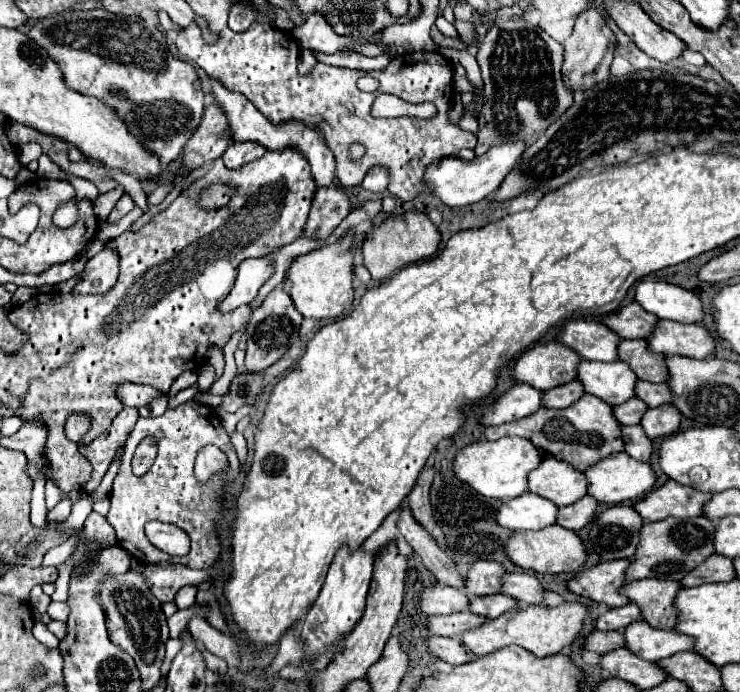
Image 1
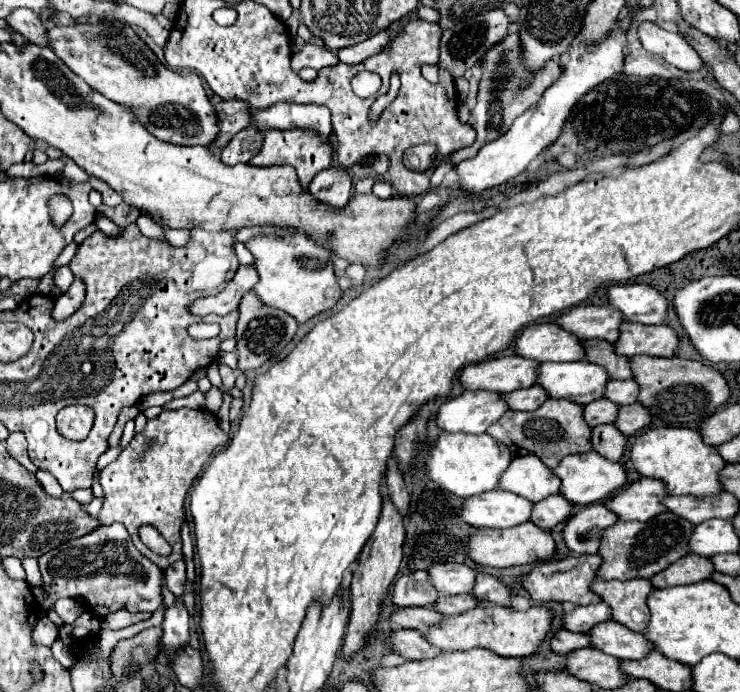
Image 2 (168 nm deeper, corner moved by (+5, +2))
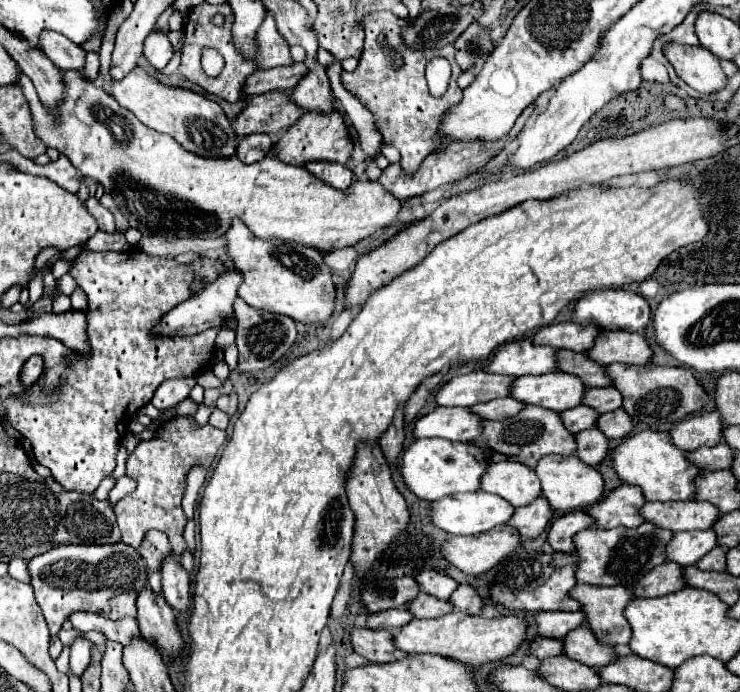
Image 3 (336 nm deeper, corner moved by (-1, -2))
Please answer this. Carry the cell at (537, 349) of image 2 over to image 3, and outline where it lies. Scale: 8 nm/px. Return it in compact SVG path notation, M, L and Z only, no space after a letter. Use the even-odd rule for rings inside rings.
M530 339L512 341L496 351L492 361L484 365L484 371L510 377L542 375L554 371L554 351L550 347L534 347Z

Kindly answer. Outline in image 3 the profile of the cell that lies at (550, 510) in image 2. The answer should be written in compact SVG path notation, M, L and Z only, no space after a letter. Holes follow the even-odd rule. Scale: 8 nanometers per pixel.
M538 497L530 505L514 509L512 517L508 519L508 525L514 527L522 539L534 539L546 529L550 521L552 521L552 511L550 507L546 507L546 499Z

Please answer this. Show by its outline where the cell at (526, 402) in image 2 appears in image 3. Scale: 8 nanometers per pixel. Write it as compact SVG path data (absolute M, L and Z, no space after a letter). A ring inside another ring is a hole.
M492 399L488 403L476 403L474 407L470 407L470 411L482 419L508 419L512 415L516 415L522 409L522 403L514 403L514 399Z

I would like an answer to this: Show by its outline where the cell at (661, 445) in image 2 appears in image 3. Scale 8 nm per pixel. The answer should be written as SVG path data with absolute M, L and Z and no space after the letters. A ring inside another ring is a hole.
M638 431L624 439L612 453L612 469L622 483L642 489L646 501L690 501L694 499L694 475L700 471L694 467L684 451L678 451L670 443L668 433Z

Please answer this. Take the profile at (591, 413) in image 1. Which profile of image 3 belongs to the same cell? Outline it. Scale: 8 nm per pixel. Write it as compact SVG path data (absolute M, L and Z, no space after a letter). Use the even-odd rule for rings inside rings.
M582 405L562 411L562 413L546 411L544 407L524 407L520 413L516 413L510 419L484 421L482 433L476 439L472 439L470 443L474 443L478 449L482 449L482 445L484 445L494 453L512 457L526 467L534 467L542 455L552 455L552 453L572 455L574 453L574 435L572 433L592 429L594 419L598 419L598 413L590 411L590 407L582 407Z

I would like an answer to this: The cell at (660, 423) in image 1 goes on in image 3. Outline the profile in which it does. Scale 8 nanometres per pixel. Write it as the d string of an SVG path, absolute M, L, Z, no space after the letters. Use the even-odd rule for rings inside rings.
M610 411L598 415L596 427L608 437L608 439L624 439L632 431L632 419L626 415L626 411Z

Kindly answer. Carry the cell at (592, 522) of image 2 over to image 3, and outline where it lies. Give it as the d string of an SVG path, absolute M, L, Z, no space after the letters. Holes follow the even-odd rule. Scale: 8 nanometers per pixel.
M570 511L558 519L552 521L550 531L548 531L548 545L554 551L566 551L572 553L574 551L574 533L592 527L594 521L584 513L584 511Z

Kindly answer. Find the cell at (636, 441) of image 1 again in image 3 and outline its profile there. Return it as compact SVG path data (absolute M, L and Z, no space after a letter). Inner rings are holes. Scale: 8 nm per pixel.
M586 429L574 435L576 437L576 455L586 465L598 465L608 453L608 439L598 429Z

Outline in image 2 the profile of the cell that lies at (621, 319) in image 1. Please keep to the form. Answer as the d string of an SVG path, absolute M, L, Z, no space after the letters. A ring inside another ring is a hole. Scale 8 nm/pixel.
M580 305L556 319L556 323L582 339L606 339L614 343L620 337L622 313L614 307Z

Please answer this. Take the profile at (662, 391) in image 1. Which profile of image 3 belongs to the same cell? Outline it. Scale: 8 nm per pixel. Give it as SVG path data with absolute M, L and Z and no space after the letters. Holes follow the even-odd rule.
M614 387L588 389L582 395L582 405L588 405L598 413L608 413L608 411L622 407L622 395L618 395L618 391L614 391Z

